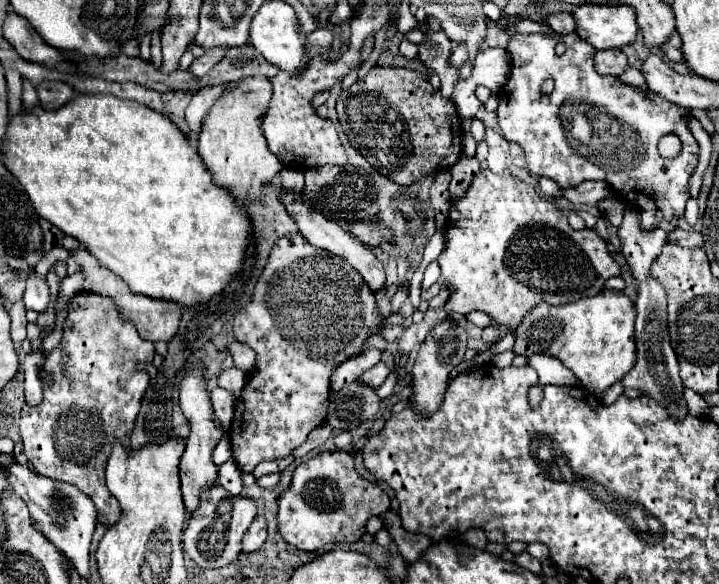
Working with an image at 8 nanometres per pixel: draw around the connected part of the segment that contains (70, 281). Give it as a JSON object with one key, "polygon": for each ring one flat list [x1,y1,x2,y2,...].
{"polygon":[[81,271,72,276,66,276,61,283,58,300,71,299,75,294,83,290,84,275]]}

